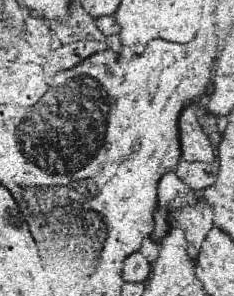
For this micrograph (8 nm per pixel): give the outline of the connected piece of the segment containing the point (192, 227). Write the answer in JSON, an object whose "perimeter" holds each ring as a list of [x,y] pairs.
{"perimeter":[[[197,202],[195,208],[187,206],[187,208],[181,208],[179,212],[157,208],[157,218],[155,218],[157,228],[151,234],[153,238],[159,238],[167,230],[167,220],[173,226],[181,228],[181,232],[187,238],[187,252],[189,252],[191,258],[195,258],[197,250],[201,248],[201,240],[205,238],[205,234],[211,228],[211,210],[207,208],[207,204],[205,202]]]}

